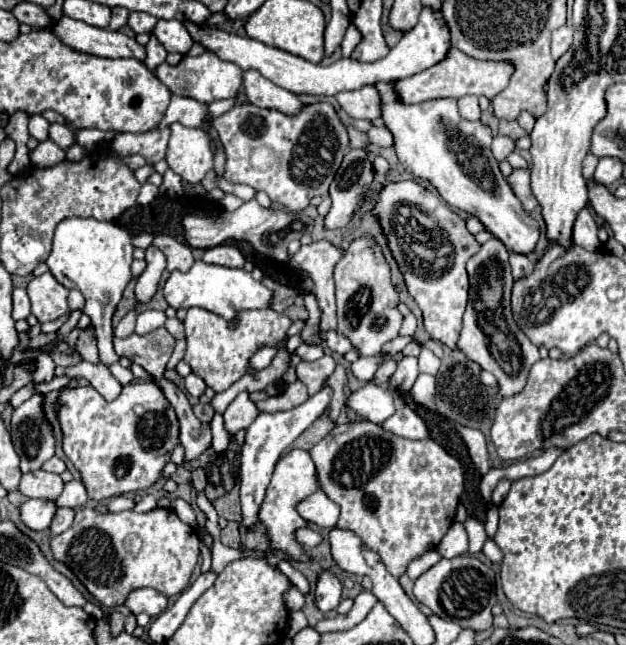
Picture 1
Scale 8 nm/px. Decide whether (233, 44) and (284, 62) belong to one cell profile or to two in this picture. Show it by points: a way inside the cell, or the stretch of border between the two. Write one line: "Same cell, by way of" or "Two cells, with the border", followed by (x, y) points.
Same cell, by way of (277, 62)

